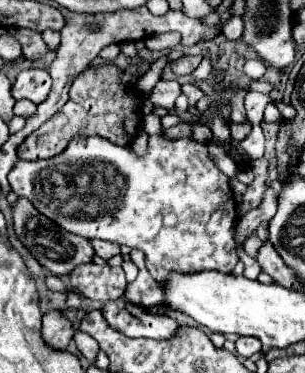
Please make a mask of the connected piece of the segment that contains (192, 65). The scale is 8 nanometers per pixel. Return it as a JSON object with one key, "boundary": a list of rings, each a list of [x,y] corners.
{"boundary":[[[191,55],[181,57],[181,59],[177,59],[177,61],[171,63],[171,71],[173,71],[175,75],[189,75],[189,73],[193,73],[193,71],[199,67],[201,59],[203,59],[201,55],[195,55],[195,57],[191,57]]]}

